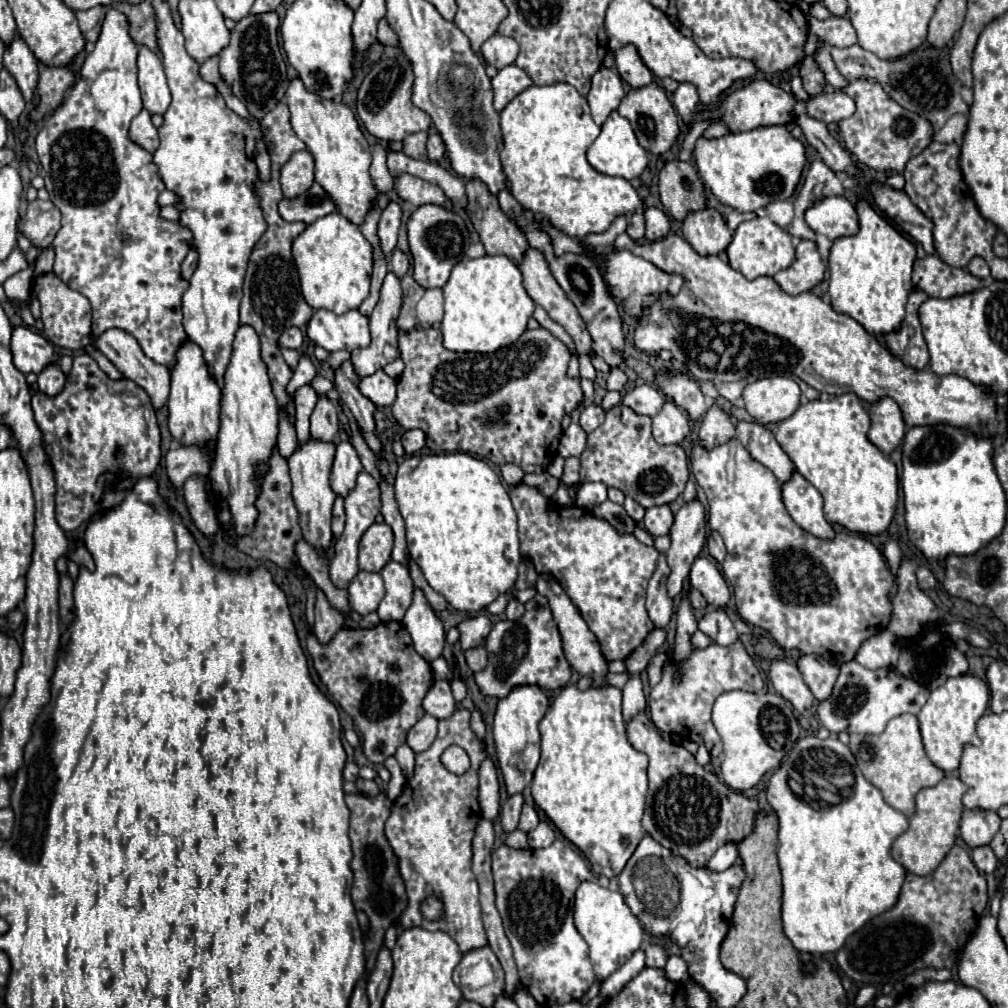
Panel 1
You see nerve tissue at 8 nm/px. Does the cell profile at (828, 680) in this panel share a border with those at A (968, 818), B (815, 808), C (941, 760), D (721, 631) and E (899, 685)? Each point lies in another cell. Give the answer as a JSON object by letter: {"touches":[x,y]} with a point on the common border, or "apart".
{"A":"apart","B":"apart","C":"apart","D":"apart","E":{"touches":[832,689]}}

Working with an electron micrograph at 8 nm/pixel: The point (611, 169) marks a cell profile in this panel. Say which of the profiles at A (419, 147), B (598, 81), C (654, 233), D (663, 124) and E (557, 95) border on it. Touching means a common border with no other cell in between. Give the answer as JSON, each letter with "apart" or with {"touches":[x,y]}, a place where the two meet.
{"A":"apart","B":{"touches":[607,116]},"C":"apart","D":{"touches":[633,130]},"E":{"touches":[597,169]}}

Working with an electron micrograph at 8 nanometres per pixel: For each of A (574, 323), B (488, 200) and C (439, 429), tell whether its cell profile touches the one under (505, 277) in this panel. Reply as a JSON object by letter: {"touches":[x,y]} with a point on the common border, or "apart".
{"A":{"touches":[524,287]},"B":{"touches":[504,255]},"C":{"touches":[476,352]}}

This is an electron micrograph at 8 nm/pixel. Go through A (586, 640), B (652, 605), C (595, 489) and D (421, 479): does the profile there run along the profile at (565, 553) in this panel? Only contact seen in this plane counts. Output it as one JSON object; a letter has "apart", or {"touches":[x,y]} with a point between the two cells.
{"A":{"touches":[579,613]},"B":{"touches":[646,593]},"C":{"touches":[582,507]},"D":{"touches":[516,522]}}

